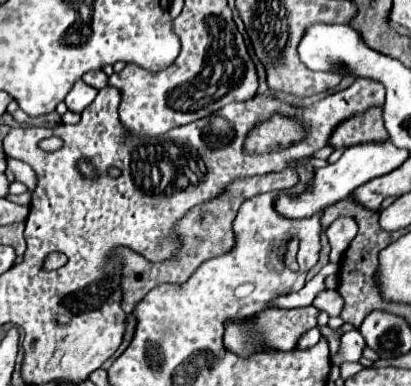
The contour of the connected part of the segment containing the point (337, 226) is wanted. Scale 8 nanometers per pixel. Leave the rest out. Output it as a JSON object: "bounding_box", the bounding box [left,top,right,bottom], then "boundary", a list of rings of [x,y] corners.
{"bounding_box":[326,217,358,263],"boundary":[[[340,217],[327,229],[326,235],[331,246],[330,262],[339,263],[342,254],[358,232],[358,226],[350,217]]]}

